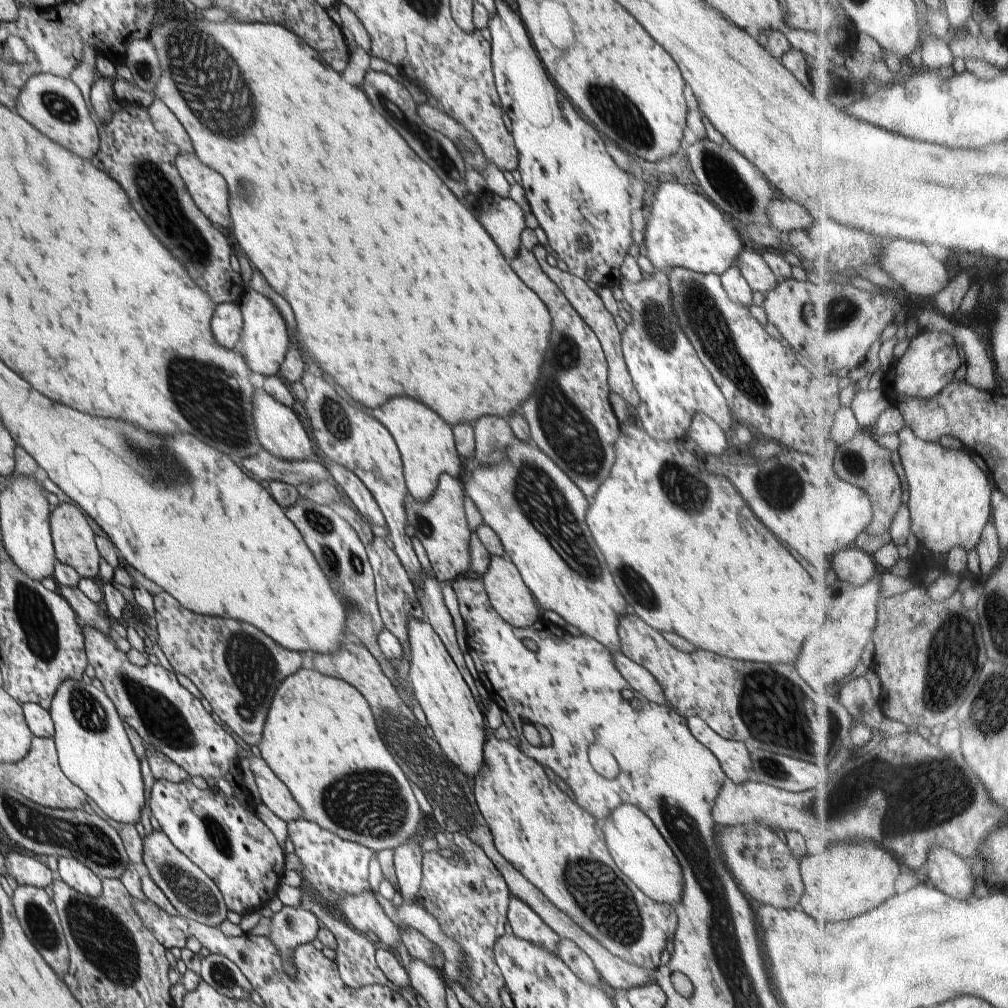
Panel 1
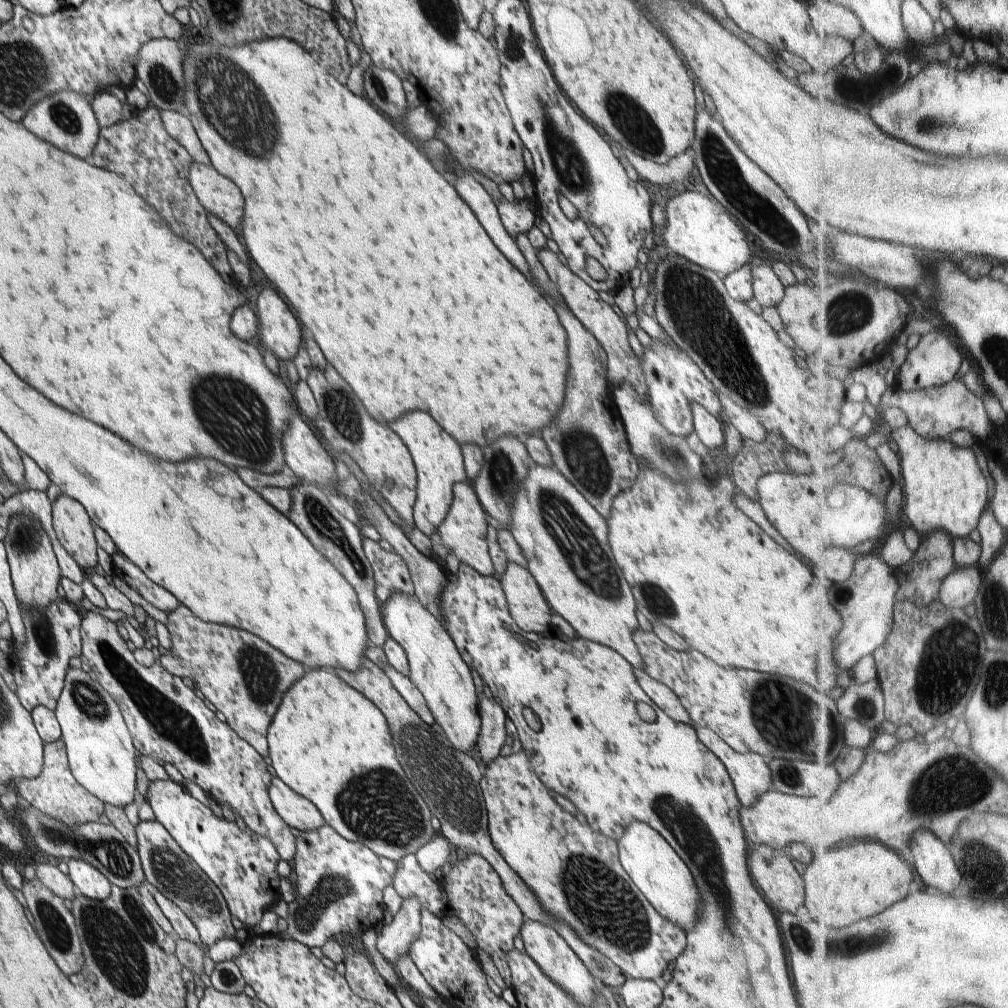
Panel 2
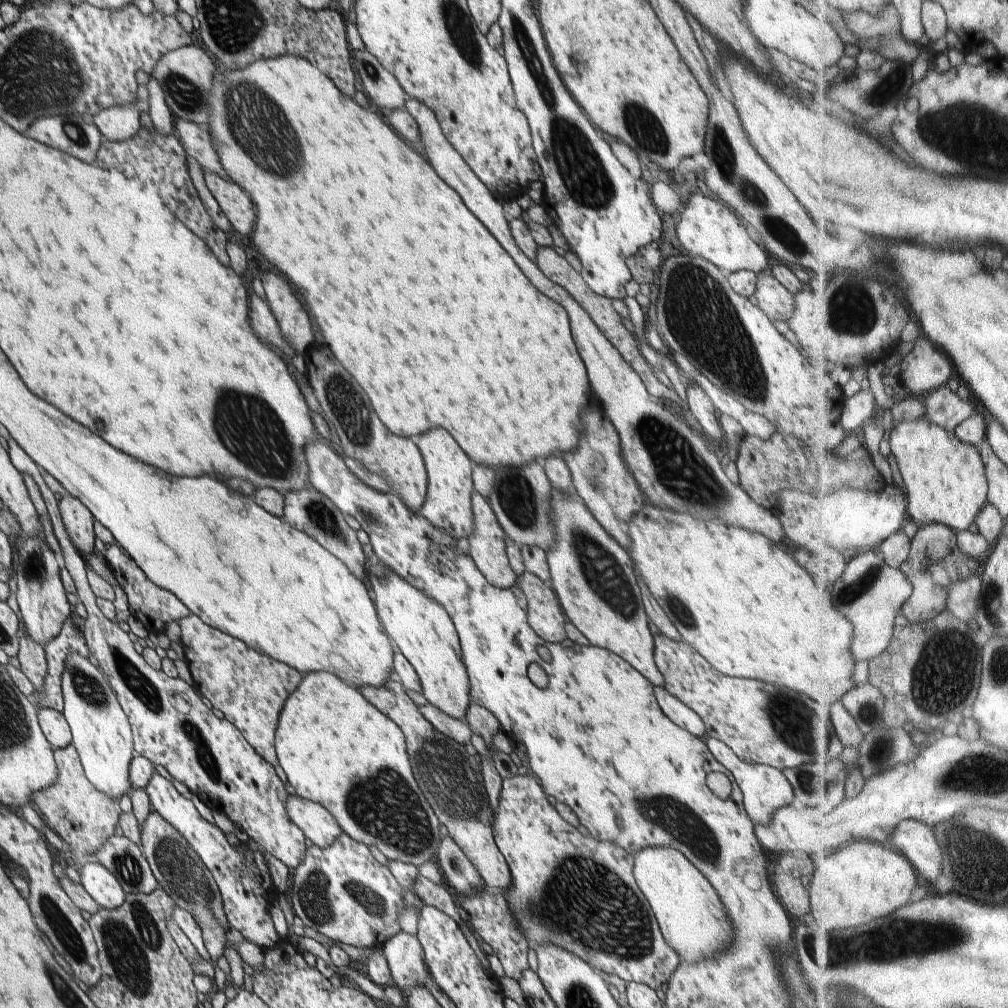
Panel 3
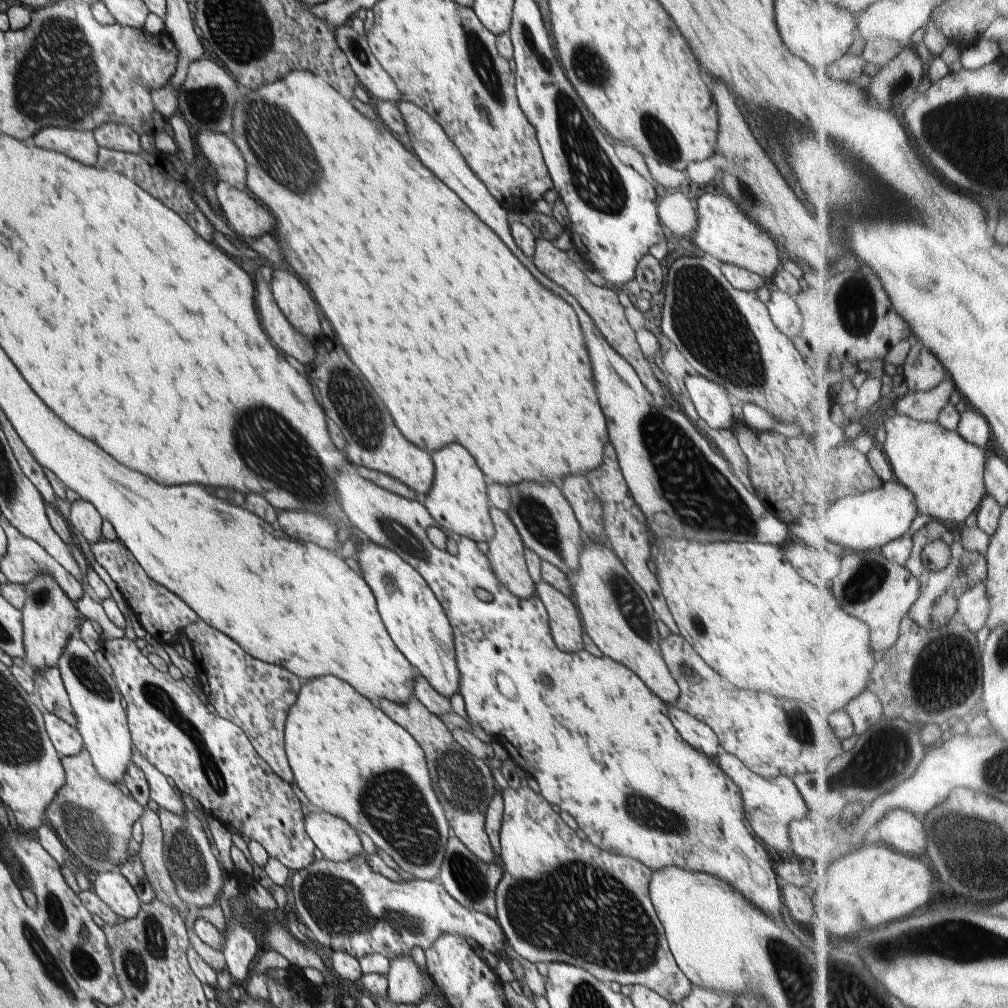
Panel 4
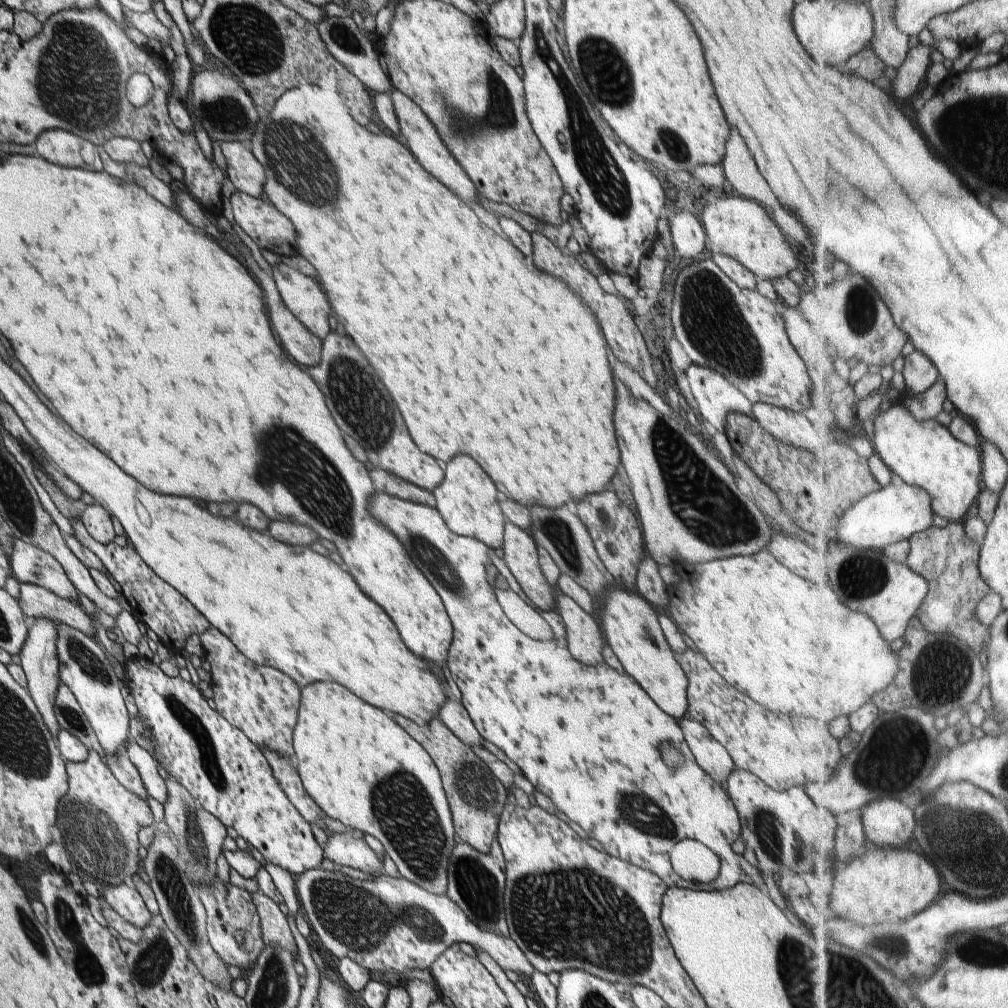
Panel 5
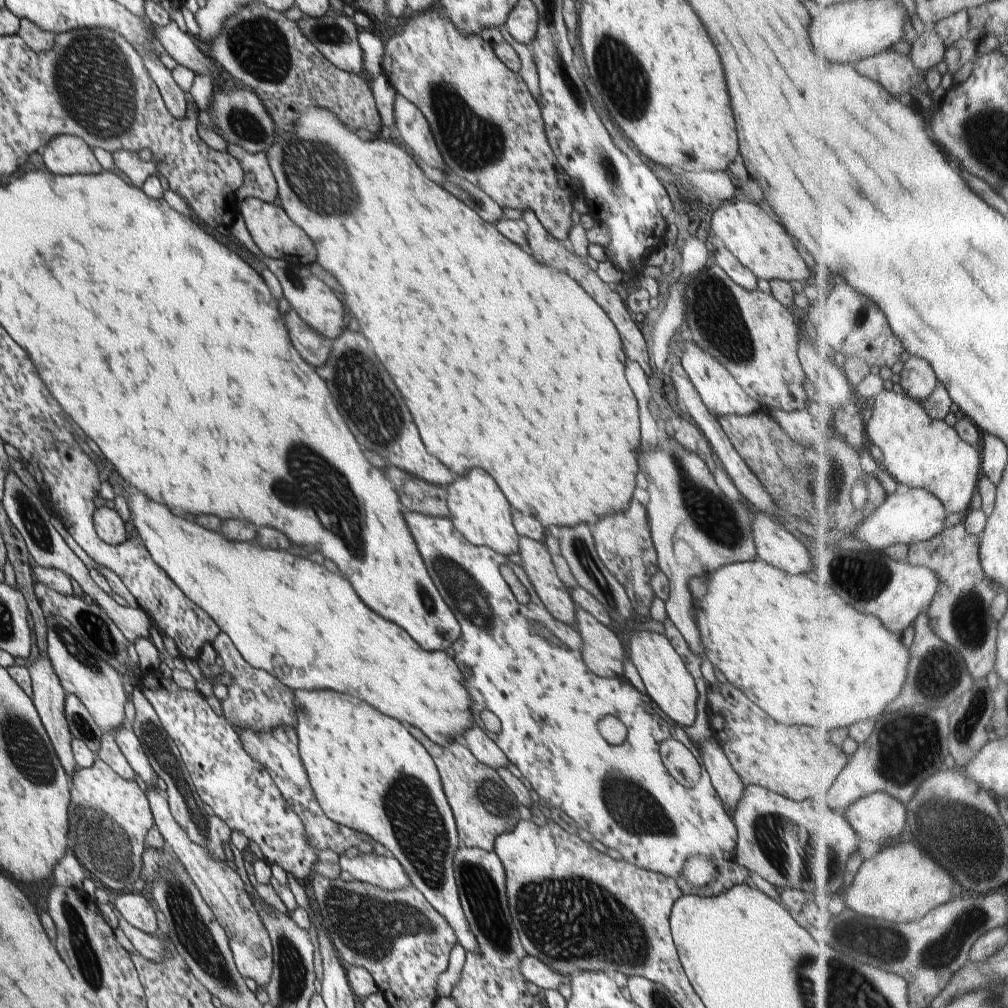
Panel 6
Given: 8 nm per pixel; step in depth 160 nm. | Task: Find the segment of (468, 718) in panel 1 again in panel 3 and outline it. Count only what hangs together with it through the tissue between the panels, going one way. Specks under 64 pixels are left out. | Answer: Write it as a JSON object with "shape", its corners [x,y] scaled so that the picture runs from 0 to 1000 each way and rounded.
{"shape":[[[368,556],[364,569],[370,573],[367,581],[377,617],[389,640],[405,654],[416,671],[419,688],[427,699],[444,710],[458,713],[467,699],[466,676],[459,658],[455,631],[444,606],[419,584],[401,575],[387,562]]]}

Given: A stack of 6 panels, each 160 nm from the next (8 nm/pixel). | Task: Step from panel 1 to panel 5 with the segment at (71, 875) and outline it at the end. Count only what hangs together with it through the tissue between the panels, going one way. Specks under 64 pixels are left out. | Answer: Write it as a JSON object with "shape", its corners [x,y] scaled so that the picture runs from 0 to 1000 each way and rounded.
{"shape":[[[124,877],[104,879],[100,892],[138,922],[142,922],[152,910],[139,886]]]}

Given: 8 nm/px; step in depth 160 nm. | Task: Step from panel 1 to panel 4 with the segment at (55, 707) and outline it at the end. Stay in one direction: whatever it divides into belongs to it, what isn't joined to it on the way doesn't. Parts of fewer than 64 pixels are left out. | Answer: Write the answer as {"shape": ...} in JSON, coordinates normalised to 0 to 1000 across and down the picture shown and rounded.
{"shape":[[[69,632],[60,652],[57,664],[60,666],[68,695],[70,696],[77,726],[84,742],[90,748],[92,759],[101,772],[115,778],[122,774],[130,757],[133,742],[122,690],[114,678],[114,673],[105,667],[95,654],[95,649],[79,634]]]}

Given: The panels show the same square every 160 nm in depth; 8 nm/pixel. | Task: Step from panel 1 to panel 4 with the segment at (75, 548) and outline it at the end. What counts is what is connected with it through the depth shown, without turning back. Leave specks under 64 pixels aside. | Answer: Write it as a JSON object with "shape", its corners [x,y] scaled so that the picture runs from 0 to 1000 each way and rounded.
{"shape":[[[83,495],[73,497],[68,515],[66,518],[71,528],[79,527],[89,540],[99,536],[103,515],[89,497]]]}

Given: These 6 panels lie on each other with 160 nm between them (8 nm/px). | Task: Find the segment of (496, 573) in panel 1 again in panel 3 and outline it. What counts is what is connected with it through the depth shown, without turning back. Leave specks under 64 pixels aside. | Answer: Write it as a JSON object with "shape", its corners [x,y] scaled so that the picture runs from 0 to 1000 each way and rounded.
{"shape":[[[524,566],[514,573],[512,581],[522,590],[530,627],[544,638],[554,639],[562,634],[560,621],[563,615],[548,581]]]}

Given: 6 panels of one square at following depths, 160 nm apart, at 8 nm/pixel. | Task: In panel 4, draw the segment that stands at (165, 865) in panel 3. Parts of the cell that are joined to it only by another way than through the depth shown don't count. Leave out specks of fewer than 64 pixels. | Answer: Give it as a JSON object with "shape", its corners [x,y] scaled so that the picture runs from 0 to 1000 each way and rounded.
{"shape":[[[161,801],[156,807],[163,826],[165,857],[175,878],[176,886],[188,897],[188,901],[210,899],[214,889],[220,883],[222,871],[198,812],[185,803],[183,809],[173,808]]]}

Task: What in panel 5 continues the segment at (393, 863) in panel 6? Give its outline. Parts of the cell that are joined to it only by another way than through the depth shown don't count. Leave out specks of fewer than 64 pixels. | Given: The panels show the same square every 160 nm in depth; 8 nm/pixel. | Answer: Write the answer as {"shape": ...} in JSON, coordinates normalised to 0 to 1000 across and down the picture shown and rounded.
{"shape":[[[348,823],[344,826],[325,828],[323,839],[320,842],[322,854],[337,860],[347,860],[359,863],[369,870],[380,867],[380,853],[377,852],[361,832],[349,830]]]}

